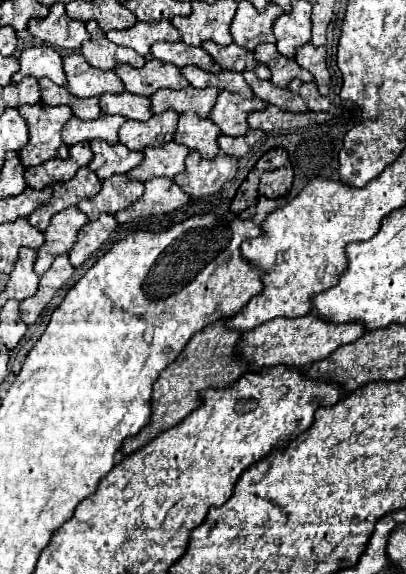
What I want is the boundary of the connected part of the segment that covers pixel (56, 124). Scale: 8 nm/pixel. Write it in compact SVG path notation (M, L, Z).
M22 105L20 115L28 121L30 141L20 151L20 159L26 167L40 165L48 159L68 159L68 147L64 145L60 133L64 123L72 117L68 105Z

